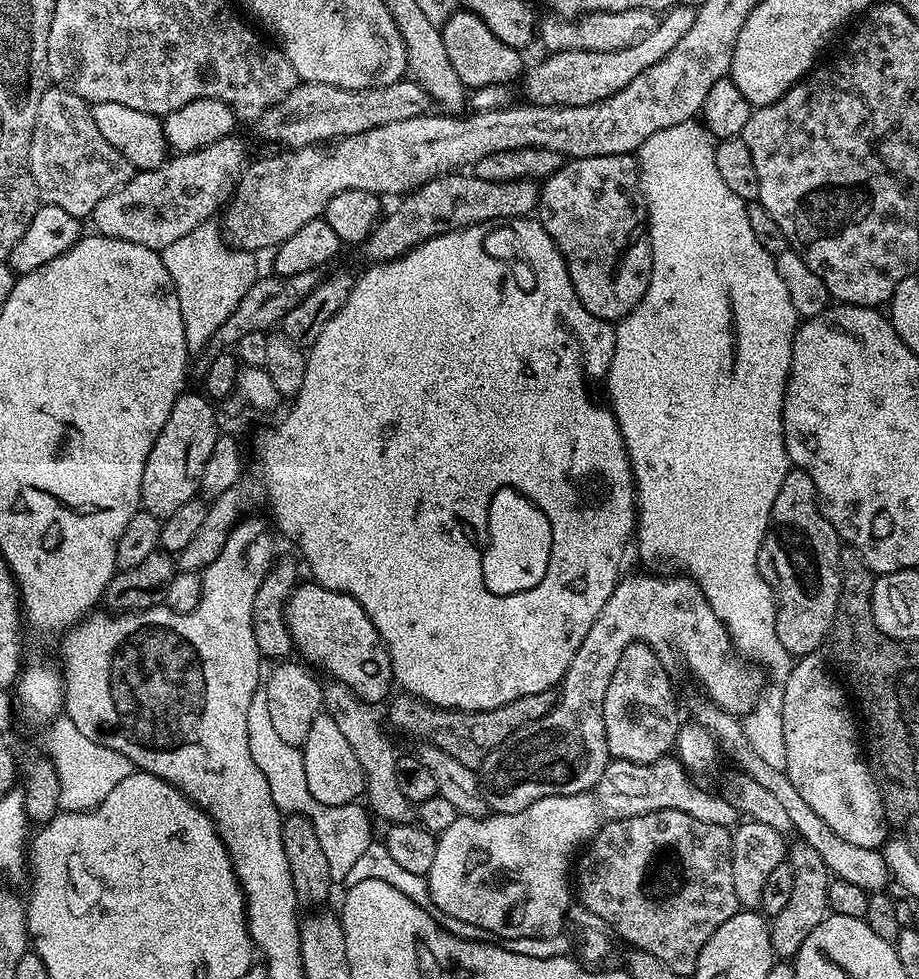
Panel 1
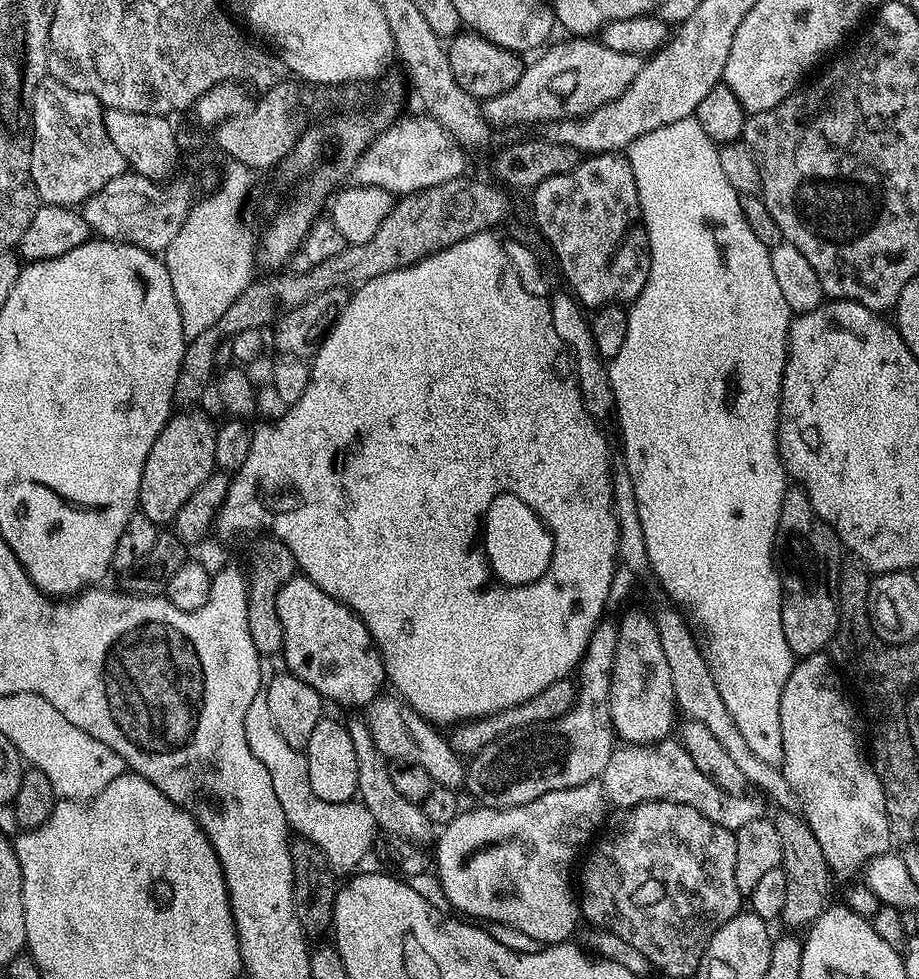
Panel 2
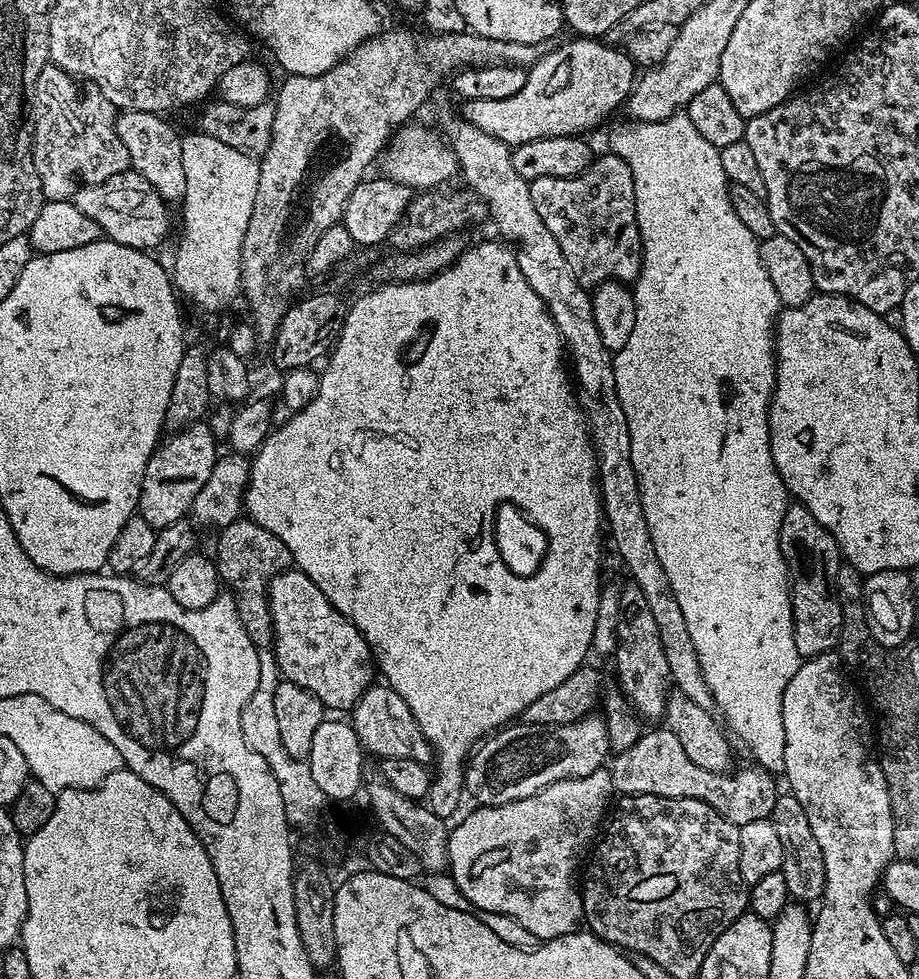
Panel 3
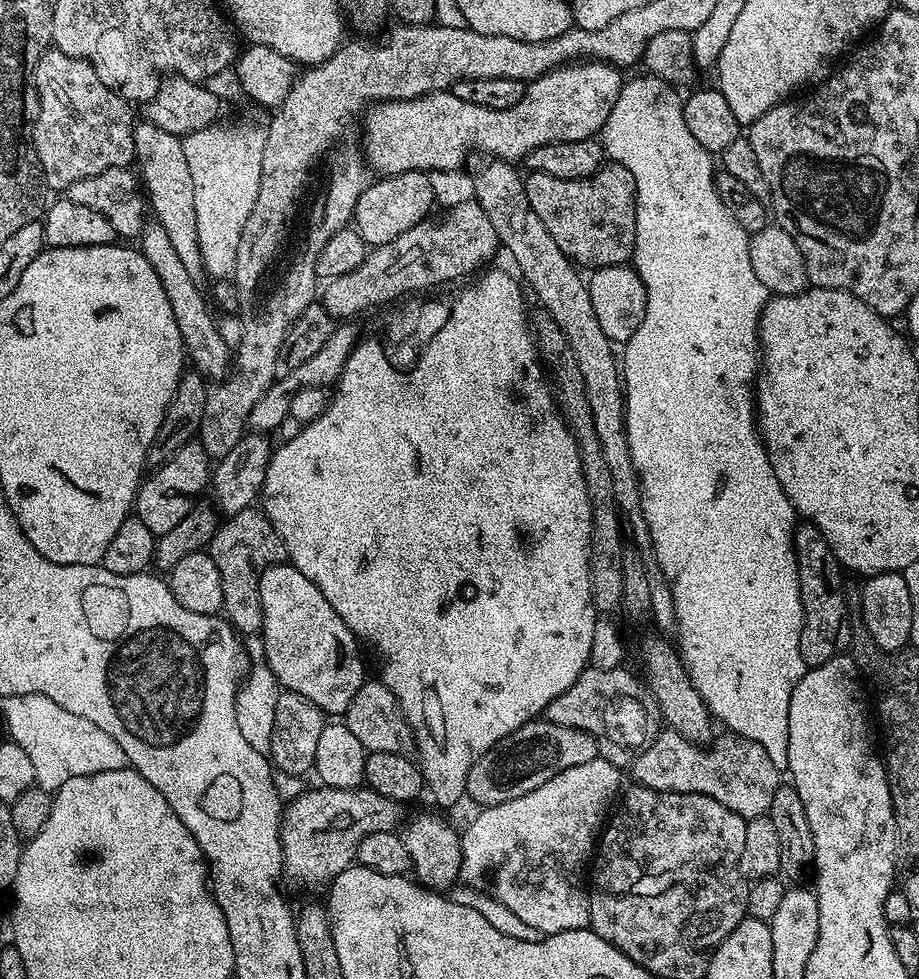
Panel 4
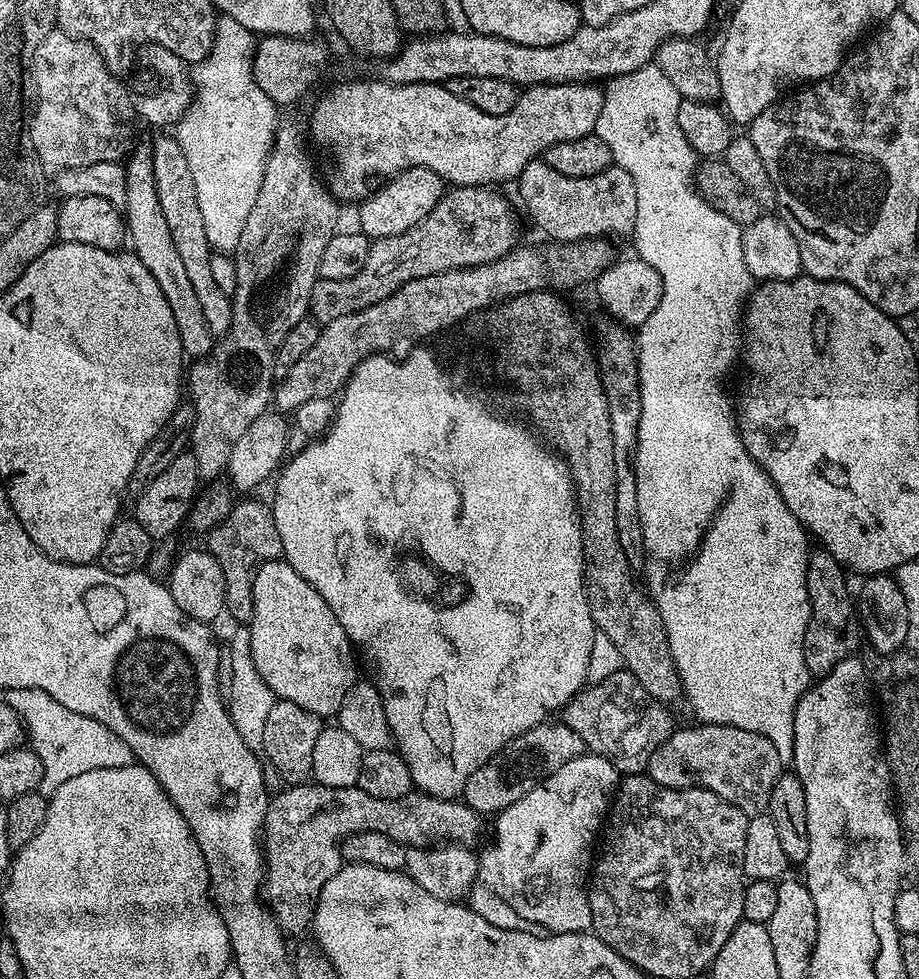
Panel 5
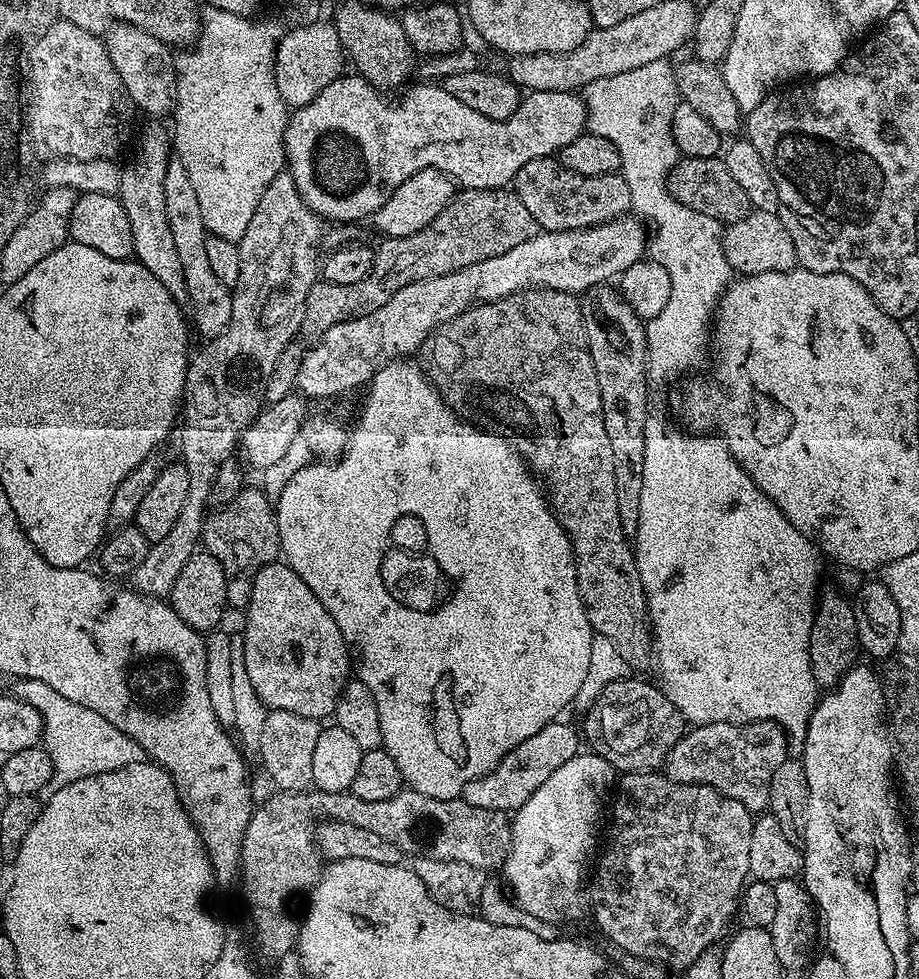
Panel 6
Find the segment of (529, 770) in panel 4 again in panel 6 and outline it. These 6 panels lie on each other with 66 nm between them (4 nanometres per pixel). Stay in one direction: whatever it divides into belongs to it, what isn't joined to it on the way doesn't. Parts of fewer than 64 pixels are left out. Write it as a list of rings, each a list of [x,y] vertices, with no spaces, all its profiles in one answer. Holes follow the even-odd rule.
[[[560,723],[542,726],[542,730],[526,738],[522,746],[514,746],[514,750],[510,750],[510,754],[506,754],[506,758],[494,766],[494,770],[466,782],[462,799],[470,806],[478,806],[482,810],[515,813],[530,798],[530,794],[534,794],[534,790],[538,790],[538,786],[542,786],[542,782],[546,782],[546,778],[550,778],[558,766],[562,766],[562,762],[570,762],[570,758],[581,751],[581,733],[577,729],[575,732],[568,724]]]

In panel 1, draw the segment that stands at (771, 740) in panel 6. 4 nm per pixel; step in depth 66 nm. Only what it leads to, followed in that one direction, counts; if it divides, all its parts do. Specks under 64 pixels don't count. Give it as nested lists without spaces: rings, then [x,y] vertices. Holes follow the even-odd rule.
[[[676,758],[655,760],[649,764],[609,759],[602,778],[596,784],[594,795],[601,817],[608,820],[621,820],[658,810],[682,810],[682,814],[690,814],[690,818],[698,818],[698,822],[710,822],[723,828],[735,825],[738,820],[736,807],[723,795],[716,793],[715,796],[699,788],[691,779],[695,780],[687,767]]]

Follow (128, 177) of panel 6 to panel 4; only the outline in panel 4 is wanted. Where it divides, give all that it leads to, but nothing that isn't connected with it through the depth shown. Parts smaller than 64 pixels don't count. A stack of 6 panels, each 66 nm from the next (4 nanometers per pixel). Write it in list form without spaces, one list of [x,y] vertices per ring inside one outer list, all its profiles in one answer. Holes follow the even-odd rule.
[[[155,222],[145,225],[138,240],[138,248],[146,260],[150,262],[150,266],[154,268],[154,272],[162,283],[166,298],[169,299],[170,310],[173,311],[174,322],[177,323],[178,332],[182,335],[187,359],[207,379],[214,382],[223,379],[232,364],[231,345],[224,342],[222,336],[217,333],[215,317],[211,316],[208,310],[209,301],[206,302],[199,289],[199,283],[190,278],[186,266],[183,266],[179,261],[178,254],[175,253],[174,246],[171,245],[170,238],[166,235],[166,230]]]

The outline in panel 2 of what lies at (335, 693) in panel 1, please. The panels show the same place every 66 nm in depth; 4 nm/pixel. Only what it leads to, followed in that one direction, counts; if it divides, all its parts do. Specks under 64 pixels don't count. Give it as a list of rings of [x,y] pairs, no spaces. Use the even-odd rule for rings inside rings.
[[[363,719],[347,721],[346,727],[350,734],[350,742],[354,742],[356,747],[356,757],[358,758],[358,786],[356,791],[359,799],[364,802],[374,818],[377,819],[377,826],[381,833],[393,832],[396,838],[408,840],[411,844],[428,846],[434,840],[434,825],[430,818],[426,818],[423,807],[410,798],[405,798],[394,786],[390,778],[390,761],[382,754],[374,744],[374,738],[370,738],[370,730]]]

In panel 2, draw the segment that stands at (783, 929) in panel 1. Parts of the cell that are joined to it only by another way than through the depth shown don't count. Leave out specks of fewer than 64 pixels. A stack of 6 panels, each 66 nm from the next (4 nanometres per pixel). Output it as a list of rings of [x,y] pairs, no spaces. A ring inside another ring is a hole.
[[[792,810],[779,811],[773,817],[773,824],[782,841],[783,862],[781,868],[786,874],[786,899],[781,921],[790,926],[811,925],[827,907],[832,871],[822,852],[822,846],[803,817]]]

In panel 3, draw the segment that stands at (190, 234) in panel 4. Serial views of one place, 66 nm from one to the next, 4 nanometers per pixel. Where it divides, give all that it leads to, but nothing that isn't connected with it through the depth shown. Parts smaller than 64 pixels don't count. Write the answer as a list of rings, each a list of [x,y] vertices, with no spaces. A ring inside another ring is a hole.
[[[121,111],[116,118],[118,138],[122,138],[122,146],[126,146],[126,154],[130,154],[131,171],[136,172],[163,200],[169,202],[183,201],[186,194],[186,173],[182,167],[181,133],[175,132],[164,121],[163,115],[154,112]]]

